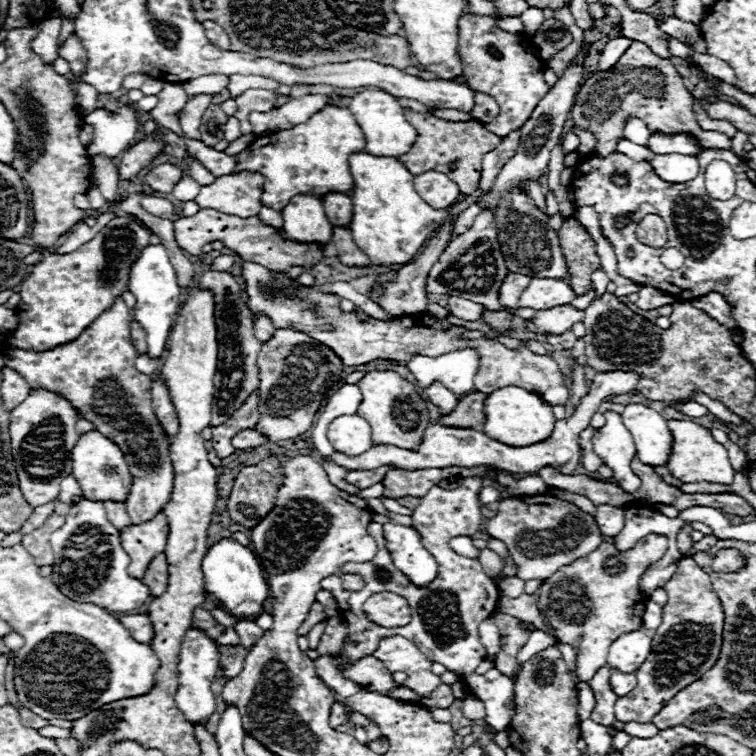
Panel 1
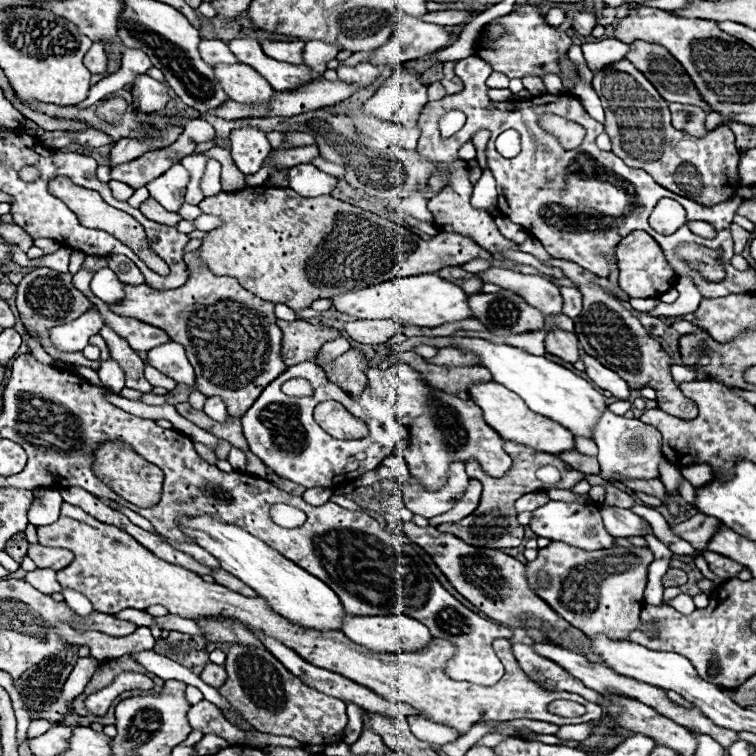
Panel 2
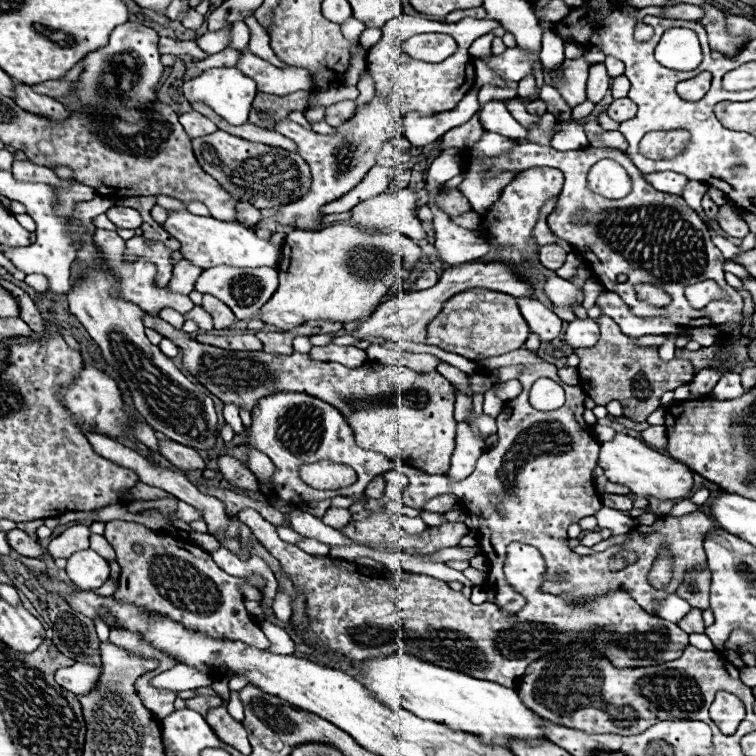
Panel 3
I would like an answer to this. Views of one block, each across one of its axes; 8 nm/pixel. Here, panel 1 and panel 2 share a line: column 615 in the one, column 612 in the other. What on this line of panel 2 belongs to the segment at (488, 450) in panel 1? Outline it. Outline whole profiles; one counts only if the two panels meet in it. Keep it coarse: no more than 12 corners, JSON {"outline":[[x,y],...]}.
{"outline":[[582,352],[590,380],[618,400],[630,398],[628,384]]}

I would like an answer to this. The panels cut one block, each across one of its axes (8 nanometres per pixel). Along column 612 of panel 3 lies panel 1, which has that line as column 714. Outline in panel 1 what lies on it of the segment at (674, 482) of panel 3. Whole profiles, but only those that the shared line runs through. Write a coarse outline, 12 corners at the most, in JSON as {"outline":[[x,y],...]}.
{"outline":[[668,420],[668,470],[682,482],[732,484],[726,448],[688,420]]}

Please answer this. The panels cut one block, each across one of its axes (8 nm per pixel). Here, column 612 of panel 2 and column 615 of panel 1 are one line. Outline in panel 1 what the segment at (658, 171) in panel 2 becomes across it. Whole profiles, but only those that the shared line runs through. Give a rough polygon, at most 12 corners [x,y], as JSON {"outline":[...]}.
{"outline":[[634,42],[578,90],[570,120],[608,156],[628,118],[729,150],[702,130],[670,60]]}

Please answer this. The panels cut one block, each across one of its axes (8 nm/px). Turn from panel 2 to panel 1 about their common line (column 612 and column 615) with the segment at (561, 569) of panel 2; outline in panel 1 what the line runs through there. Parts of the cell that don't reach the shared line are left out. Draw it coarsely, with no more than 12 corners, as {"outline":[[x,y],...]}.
{"outline":[[668,540],[596,552],[540,586],[538,608],[590,682],[642,628],[640,576]]}

